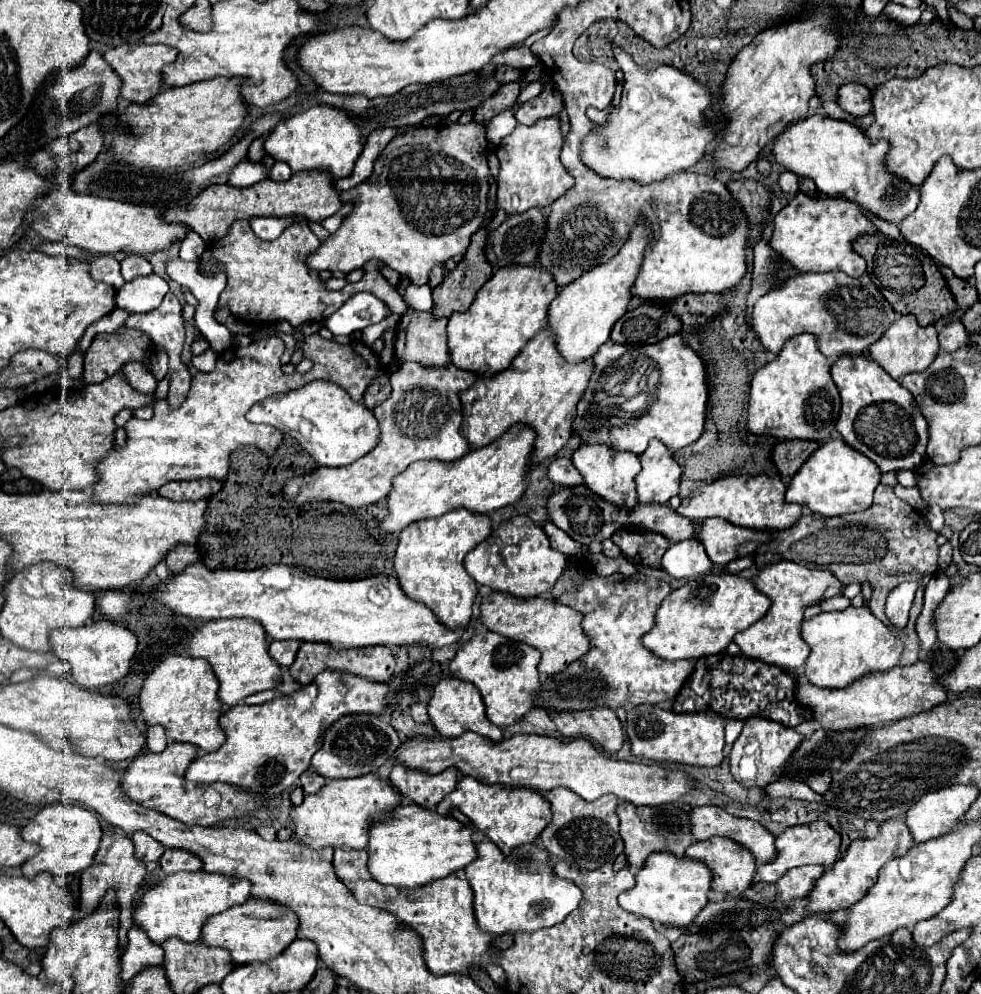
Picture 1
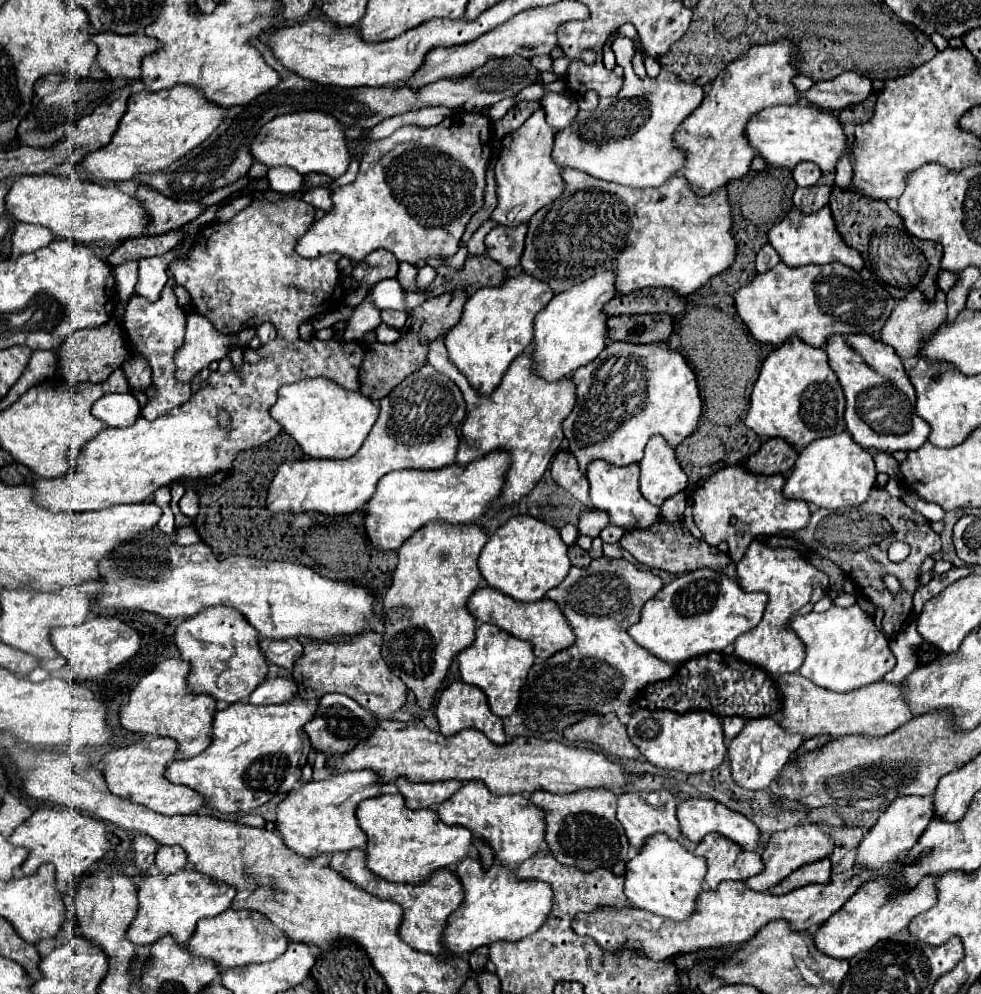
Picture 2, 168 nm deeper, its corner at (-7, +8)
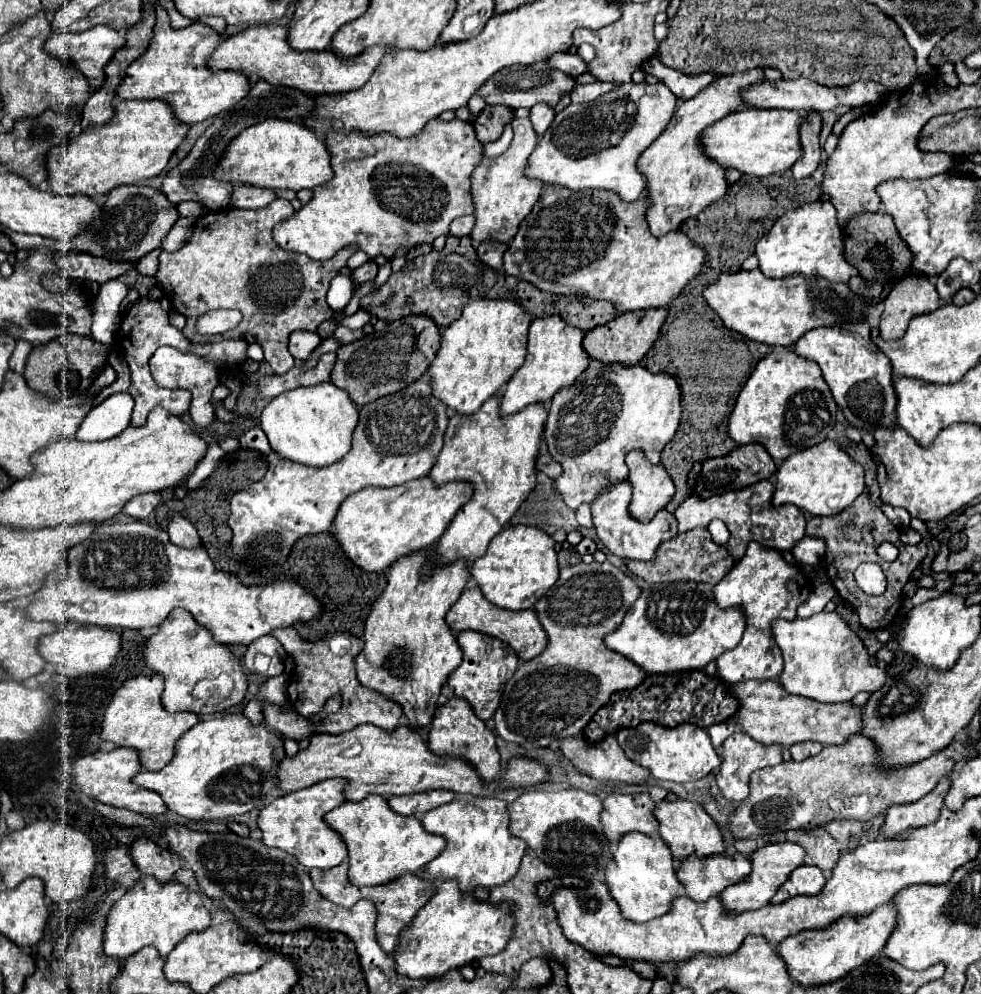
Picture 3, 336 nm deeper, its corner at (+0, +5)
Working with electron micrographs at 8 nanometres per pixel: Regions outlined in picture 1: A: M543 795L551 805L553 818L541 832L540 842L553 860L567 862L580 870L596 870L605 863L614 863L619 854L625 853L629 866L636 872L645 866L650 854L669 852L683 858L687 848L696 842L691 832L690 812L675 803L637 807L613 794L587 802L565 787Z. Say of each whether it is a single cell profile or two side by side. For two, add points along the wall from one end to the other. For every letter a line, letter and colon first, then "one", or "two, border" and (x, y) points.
A: two, border (619, 800), (615, 811), (619, 821), (618, 834), (623, 842), (624, 852)

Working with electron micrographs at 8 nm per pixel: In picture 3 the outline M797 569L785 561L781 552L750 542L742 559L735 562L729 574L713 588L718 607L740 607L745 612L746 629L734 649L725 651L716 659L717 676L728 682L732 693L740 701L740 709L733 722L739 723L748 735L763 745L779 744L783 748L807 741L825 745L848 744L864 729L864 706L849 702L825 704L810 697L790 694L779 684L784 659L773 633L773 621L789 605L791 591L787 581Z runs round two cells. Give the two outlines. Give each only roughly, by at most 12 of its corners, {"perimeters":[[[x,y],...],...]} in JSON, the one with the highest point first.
{"perimeters":[[[753,541],[714,586],[718,607],[744,610],[745,633],[716,659],[731,687],[778,680],[771,628],[797,569]],[[776,679],[731,686],[733,722],[763,745],[848,744],[864,706],[790,694]]]}

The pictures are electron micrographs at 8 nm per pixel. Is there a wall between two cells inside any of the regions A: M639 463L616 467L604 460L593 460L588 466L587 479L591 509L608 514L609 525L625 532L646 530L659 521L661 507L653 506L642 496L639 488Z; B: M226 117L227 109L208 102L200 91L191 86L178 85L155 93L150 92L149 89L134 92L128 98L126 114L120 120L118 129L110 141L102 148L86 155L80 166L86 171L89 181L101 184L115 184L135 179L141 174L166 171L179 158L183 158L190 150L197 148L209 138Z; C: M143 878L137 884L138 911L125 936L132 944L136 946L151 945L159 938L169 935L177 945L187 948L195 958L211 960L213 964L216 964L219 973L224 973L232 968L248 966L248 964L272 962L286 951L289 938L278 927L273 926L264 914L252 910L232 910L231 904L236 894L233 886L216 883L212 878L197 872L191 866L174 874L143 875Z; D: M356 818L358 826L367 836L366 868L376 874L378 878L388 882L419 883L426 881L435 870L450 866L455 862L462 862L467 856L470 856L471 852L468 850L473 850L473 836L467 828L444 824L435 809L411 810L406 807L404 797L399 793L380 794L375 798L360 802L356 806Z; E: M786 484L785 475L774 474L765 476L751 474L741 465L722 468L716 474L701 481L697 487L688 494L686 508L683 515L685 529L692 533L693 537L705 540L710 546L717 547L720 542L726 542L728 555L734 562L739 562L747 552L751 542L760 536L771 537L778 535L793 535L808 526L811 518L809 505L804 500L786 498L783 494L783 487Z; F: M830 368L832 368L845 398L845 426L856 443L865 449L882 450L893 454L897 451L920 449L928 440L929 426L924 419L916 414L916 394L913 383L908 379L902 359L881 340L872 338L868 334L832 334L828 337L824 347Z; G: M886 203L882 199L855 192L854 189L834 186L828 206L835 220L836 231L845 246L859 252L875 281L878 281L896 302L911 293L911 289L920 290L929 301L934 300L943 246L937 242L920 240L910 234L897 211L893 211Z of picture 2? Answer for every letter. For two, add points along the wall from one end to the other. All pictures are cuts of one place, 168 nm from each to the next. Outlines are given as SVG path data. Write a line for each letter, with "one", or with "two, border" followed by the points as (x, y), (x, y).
A: one
B: one
C: two, border (231, 907), (216, 915), (201, 919), (195, 925), (185, 947)
D: one
E: one
F: one
G: one

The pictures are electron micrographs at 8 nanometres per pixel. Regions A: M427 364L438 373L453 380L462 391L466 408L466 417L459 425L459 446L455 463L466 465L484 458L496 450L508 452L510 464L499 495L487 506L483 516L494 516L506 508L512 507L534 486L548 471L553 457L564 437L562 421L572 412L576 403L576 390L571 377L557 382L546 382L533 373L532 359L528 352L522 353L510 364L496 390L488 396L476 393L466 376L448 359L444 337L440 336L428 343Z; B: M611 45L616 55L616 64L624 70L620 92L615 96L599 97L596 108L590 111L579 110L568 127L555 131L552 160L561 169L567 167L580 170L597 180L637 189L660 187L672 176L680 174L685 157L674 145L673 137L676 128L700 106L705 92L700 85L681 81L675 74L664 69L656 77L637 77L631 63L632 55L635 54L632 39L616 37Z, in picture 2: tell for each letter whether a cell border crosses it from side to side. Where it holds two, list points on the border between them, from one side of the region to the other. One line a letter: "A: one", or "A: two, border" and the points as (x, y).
A: one
B: one

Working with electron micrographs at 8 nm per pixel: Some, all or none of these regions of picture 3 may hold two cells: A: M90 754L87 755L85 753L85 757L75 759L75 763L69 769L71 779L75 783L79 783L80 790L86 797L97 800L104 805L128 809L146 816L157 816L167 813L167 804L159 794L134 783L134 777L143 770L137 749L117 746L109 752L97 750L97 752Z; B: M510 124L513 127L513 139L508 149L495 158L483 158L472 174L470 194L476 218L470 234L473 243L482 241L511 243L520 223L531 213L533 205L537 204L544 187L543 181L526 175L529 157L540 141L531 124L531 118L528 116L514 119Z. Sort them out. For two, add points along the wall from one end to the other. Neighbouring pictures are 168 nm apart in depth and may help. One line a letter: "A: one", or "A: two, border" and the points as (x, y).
A: one
B: one

